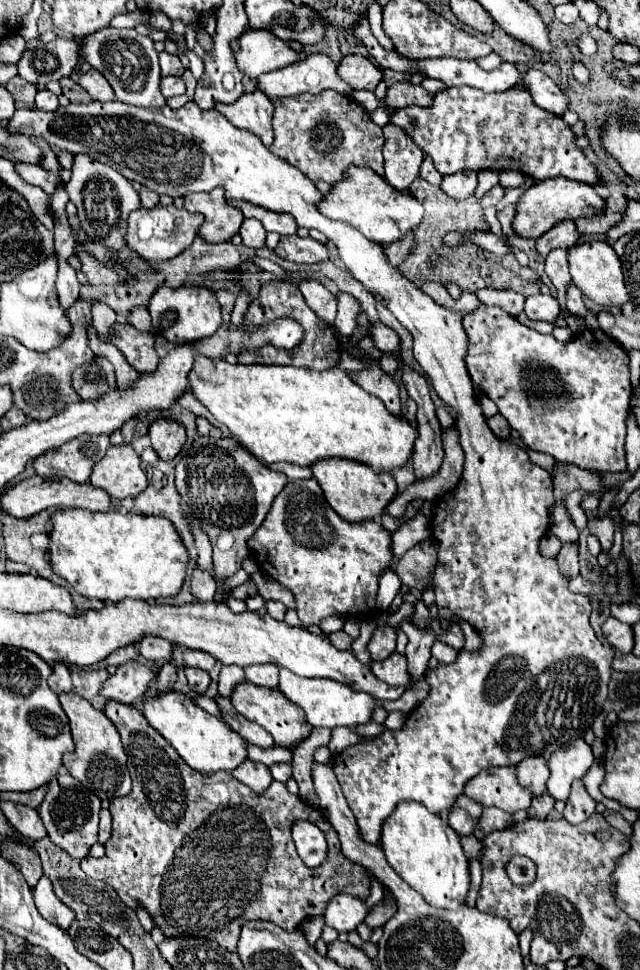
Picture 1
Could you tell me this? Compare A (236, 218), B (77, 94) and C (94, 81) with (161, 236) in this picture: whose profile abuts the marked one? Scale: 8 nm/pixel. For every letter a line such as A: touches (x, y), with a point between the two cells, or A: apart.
A: touches (199, 213)
B: apart
C: apart

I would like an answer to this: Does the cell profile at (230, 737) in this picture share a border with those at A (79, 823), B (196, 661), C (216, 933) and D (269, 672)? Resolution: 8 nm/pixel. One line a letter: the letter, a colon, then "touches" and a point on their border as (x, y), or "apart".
A: apart
B: apart
C: touches (178, 753)
D: apart

